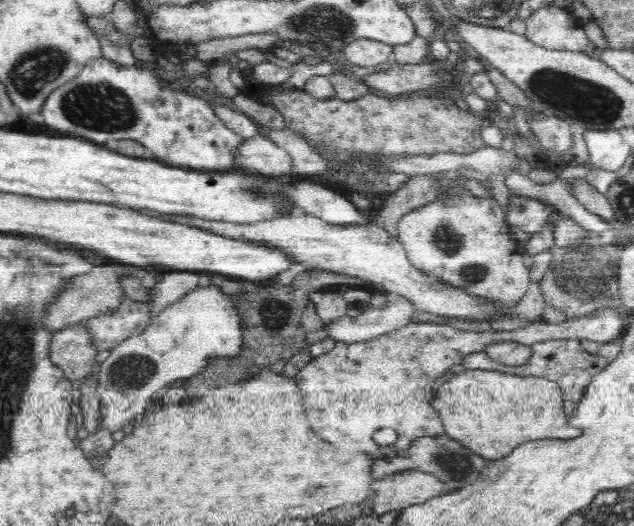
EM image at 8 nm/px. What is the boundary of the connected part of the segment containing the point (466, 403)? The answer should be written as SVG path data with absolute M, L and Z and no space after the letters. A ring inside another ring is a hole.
M464 370L446 381L432 401L433 410L439 414L445 434L463 443L473 453L487 460L496 460L509 455L517 445L533 439L573 439L583 433L569 424L569 417L563 408L563 392L557 383L544 377L521 377L501 371Z

